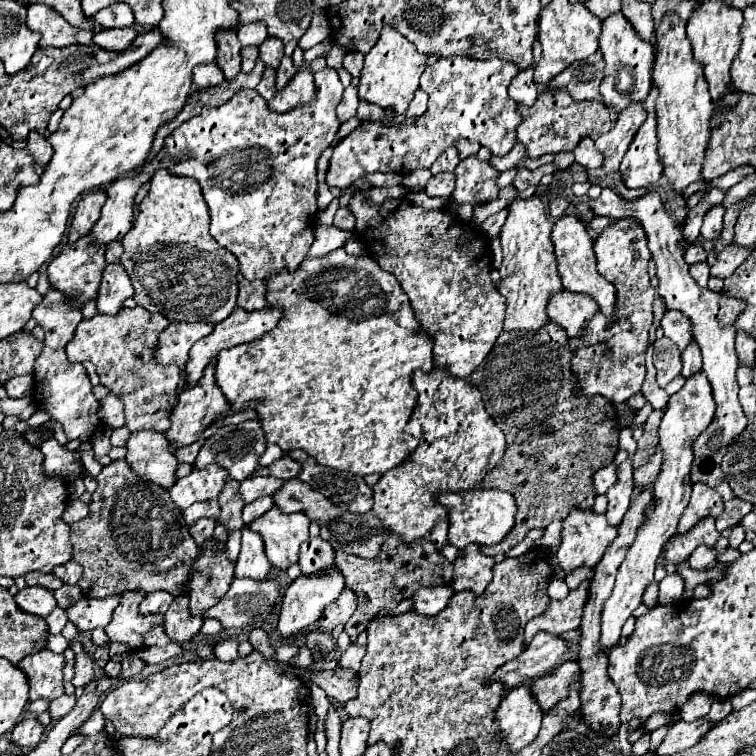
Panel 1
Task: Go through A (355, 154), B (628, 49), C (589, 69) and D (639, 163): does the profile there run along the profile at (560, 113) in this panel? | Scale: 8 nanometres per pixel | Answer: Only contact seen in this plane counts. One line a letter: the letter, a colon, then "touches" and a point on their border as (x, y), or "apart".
A: touches (517, 127)
B: touches (605, 106)
C: touches (570, 94)
D: apart

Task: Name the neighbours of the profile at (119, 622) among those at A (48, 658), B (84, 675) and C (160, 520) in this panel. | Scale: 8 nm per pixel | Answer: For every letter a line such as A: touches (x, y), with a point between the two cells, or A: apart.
A: apart
B: apart
C: touches (132, 590)

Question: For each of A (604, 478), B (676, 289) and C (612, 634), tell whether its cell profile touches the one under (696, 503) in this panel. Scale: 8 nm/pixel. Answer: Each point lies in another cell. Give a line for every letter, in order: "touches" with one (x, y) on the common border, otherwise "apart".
A: apart
B: touches (716, 491)
C: touches (684, 509)

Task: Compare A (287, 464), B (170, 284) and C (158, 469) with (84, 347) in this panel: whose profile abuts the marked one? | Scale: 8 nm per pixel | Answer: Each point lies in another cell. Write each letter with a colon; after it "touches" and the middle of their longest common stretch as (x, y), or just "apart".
A: apart
B: touches (154, 312)
C: touches (149, 429)

